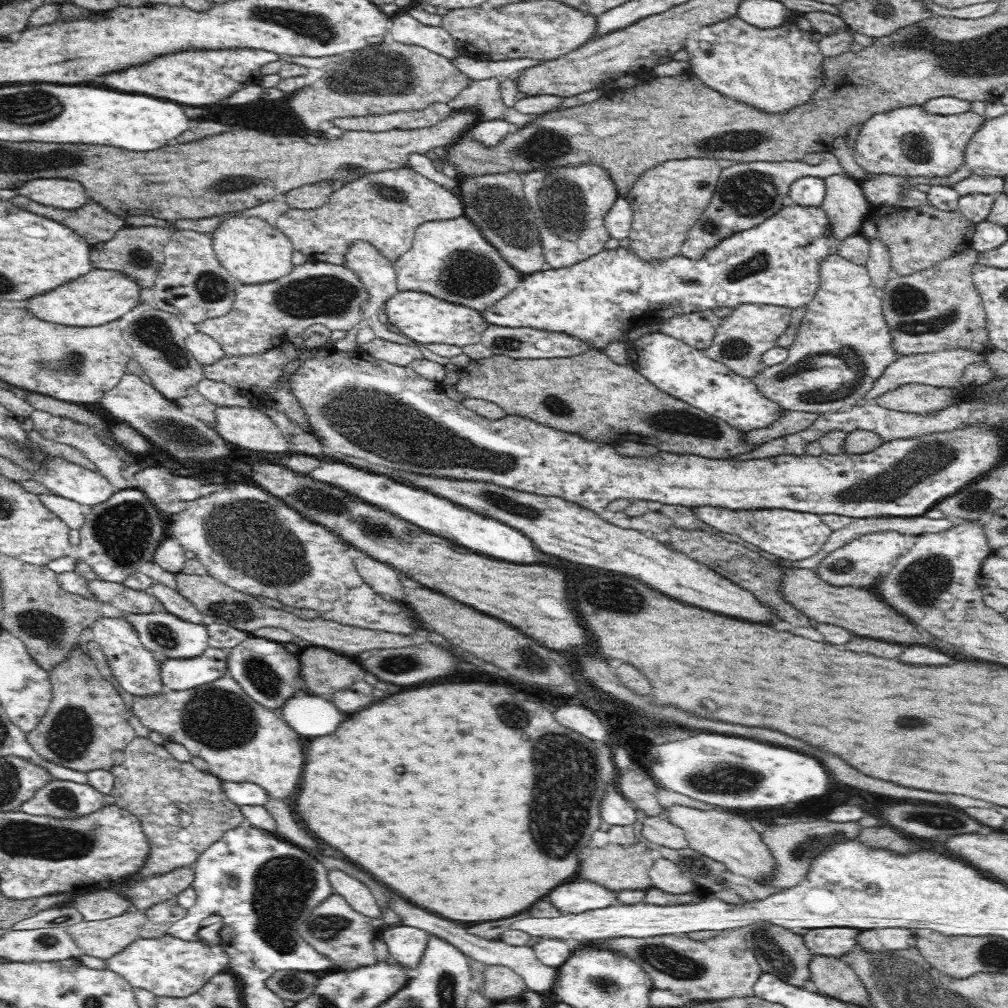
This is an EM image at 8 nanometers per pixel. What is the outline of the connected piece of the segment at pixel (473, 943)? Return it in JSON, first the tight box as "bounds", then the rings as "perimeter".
{"bounds":[390,894,556,994],"perimeter":[[[392,894],[392,906],[390,906],[398,916],[400,916],[400,924],[421,928],[428,932],[429,935],[442,938],[452,946],[456,947],[460,952],[466,956],[482,962],[482,964],[496,965],[504,964],[508,968],[514,969],[524,982],[527,988],[540,994],[540,992],[548,992],[550,988],[554,986],[554,980],[556,980],[556,968],[548,968],[540,962],[539,958],[536,958],[536,953],[533,947],[522,945],[509,945],[504,944],[498,940],[486,940],[486,938],[480,938],[480,936],[474,936],[474,934],[468,934],[466,932],[466,926],[462,926],[460,922],[452,922],[452,920],[444,920],[444,918],[436,918],[436,914],[428,914],[426,910],[420,910],[416,906],[412,906],[410,902],[404,902],[404,898],[396,898],[396,894]]]}

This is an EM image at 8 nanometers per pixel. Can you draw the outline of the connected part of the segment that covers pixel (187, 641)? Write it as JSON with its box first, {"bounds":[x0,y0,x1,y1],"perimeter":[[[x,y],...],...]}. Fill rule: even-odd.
{"bounds":[126,612,209,659],"perimeter":[[[170,612],[151,614],[126,614],[127,619],[139,634],[141,645],[146,650],[158,654],[161,659],[195,658],[204,654],[209,648],[209,634],[207,625],[193,624]]]}

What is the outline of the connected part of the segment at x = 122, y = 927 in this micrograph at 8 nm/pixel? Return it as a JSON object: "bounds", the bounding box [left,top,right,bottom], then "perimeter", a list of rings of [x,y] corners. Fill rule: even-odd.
{"bounds":[66,910,145,960],"perimeter":[[[126,910],[124,914],[100,921],[82,921],[66,930],[82,954],[106,960],[141,938],[145,914]]]}

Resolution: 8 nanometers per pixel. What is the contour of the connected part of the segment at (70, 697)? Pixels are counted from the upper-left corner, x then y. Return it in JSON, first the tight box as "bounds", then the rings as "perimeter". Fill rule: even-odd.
{"bounds":[26,646,136,773],"perimeter":[[[77,646],[49,676],[53,697],[44,718],[26,734],[27,741],[42,759],[78,773],[98,769],[110,771],[114,766],[112,753],[124,750],[136,737],[136,731],[126,717],[130,708],[117,689],[100,674],[93,660]]]}

